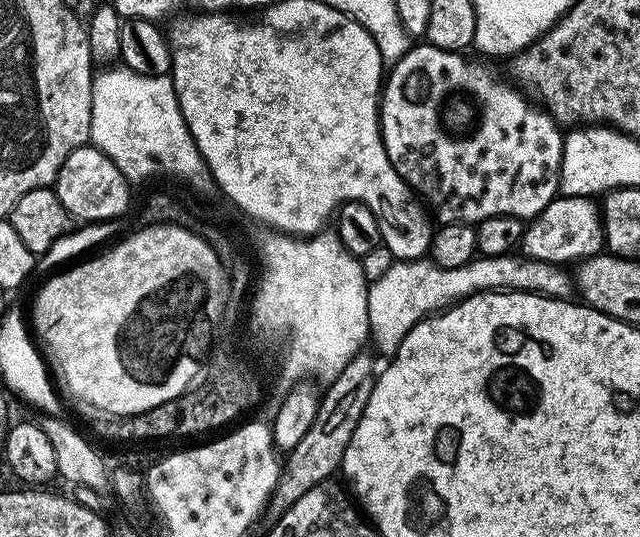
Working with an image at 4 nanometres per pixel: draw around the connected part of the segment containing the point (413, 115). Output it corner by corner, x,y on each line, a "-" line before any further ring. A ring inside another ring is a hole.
417,44
401,59
392,63
381,91
381,139
385,145
387,156
398,176
409,185
410,191
420,195
424,205
428,207
432,217
438,223
476,224
495,216
532,220
543,212
543,208
547,208
547,204
551,204
553,199
558,197
561,188
561,161
565,147
562,127
549,115
548,110
526,97
516,85
510,84
508,81
506,81
507,83
501,82
500,76
495,71
488,70
487,67
480,66
477,62
468,62
465,57
466,55
461,52
444,50
428,44

